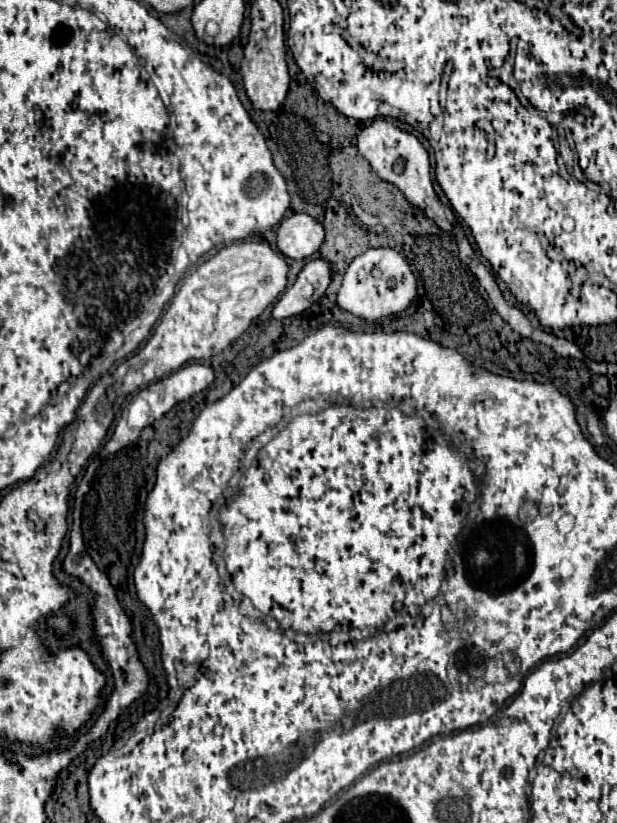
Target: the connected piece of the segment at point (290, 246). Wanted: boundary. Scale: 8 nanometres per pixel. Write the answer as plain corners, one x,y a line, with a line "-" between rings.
292,213
276,231
276,245
290,259
306,259
324,241
324,227
306,213

